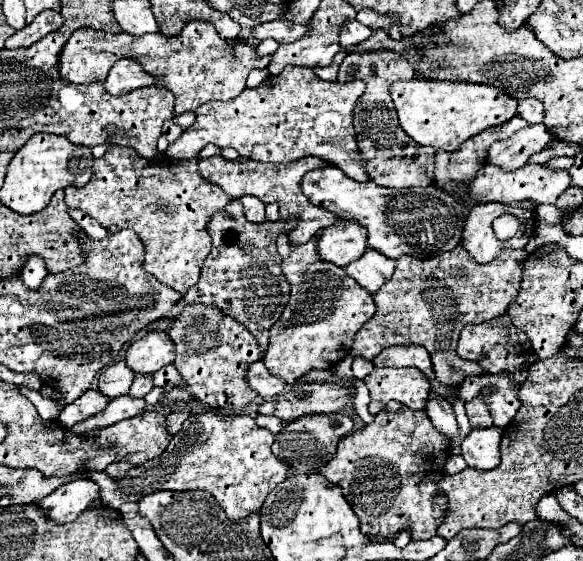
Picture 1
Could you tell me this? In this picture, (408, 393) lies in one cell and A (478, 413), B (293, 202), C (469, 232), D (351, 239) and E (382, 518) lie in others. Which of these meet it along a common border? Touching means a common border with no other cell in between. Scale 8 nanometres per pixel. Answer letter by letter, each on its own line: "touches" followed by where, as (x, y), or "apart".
A: apart
B: apart
C: apart
D: apart
E: touches (413, 409)

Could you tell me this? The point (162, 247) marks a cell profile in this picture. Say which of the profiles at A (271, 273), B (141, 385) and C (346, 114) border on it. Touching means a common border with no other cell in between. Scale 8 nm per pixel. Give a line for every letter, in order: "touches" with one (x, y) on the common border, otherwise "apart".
A: touches (210, 248)
B: apart
C: touches (179, 159)

